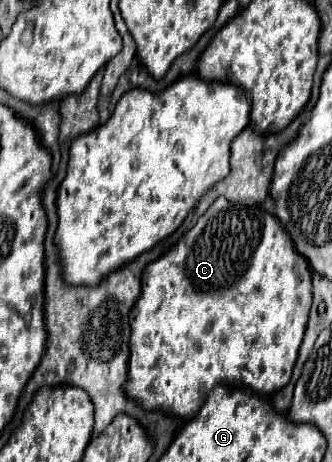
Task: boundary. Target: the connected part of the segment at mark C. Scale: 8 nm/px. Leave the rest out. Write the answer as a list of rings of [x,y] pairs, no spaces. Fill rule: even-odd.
[[[218,198],[206,214],[196,222],[196,226],[184,234],[184,238],[162,258],[156,262],[150,262],[144,270],[142,276],[142,292],[138,302],[134,304],[130,312],[130,326],[132,326],[132,338],[130,338],[130,362],[128,362],[128,382],[126,382],[126,392],[130,398],[138,400],[144,410],[166,410],[176,416],[188,418],[198,414],[202,408],[202,402],[206,400],[206,394],[222,382],[234,384],[234,386],[246,386],[262,396],[270,396],[276,390],[284,388],[292,376],[294,362],[298,358],[298,348],[308,324],[308,314],[312,306],[312,272],[306,262],[296,250],[294,242],[290,242],[290,234],[286,234],[286,228],[268,214],[260,206],[248,206],[248,204],[232,204],[226,198]]]

